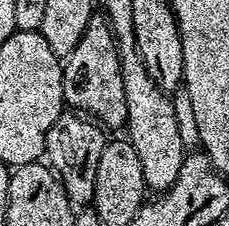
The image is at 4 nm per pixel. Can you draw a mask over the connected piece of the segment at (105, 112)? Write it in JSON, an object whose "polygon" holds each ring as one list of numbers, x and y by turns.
{"polygon":[[104,19,90,20,75,50,64,57,61,73,65,103,70,109,92,118,102,129,124,129,127,98,123,90,121,60,117,57,117,41,113,39,113,32]]}

